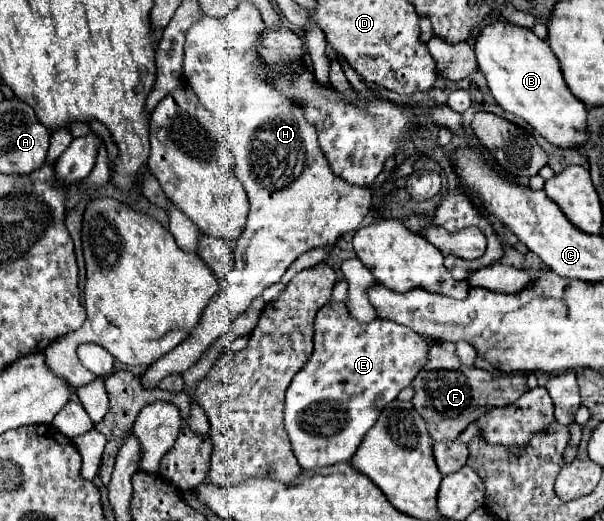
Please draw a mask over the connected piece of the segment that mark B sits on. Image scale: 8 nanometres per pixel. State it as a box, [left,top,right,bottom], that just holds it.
[473,18,587,148]

